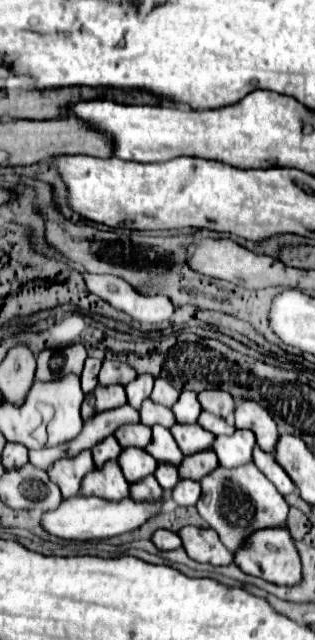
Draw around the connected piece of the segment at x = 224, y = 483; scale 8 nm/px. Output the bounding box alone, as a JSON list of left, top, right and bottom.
[197,464,289,552]

